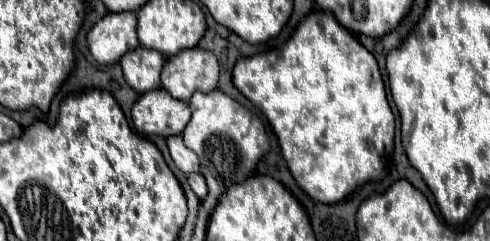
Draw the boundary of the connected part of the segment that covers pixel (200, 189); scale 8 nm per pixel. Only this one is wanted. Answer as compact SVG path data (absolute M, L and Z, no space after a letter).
M190 174L190 176L188 176L188 184L190 184L192 192L194 192L200 200L204 200L204 198L206 198L208 188L206 188L206 180L204 180L204 176L202 176L202 174Z

